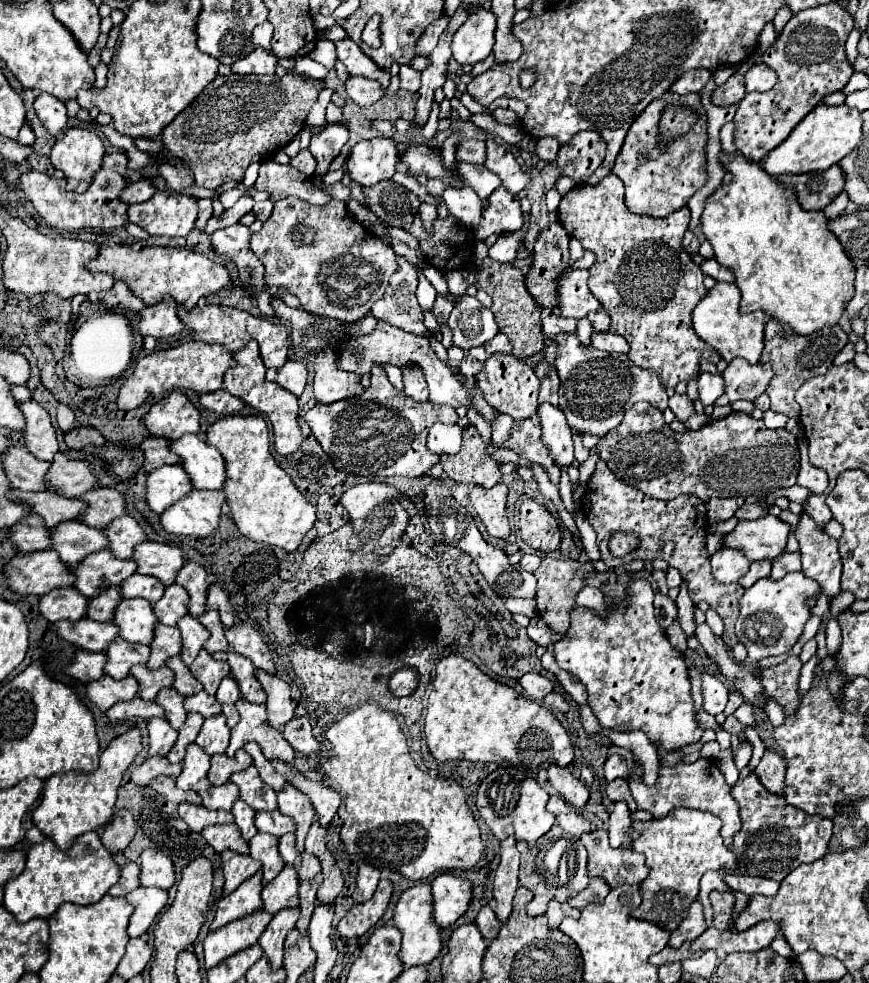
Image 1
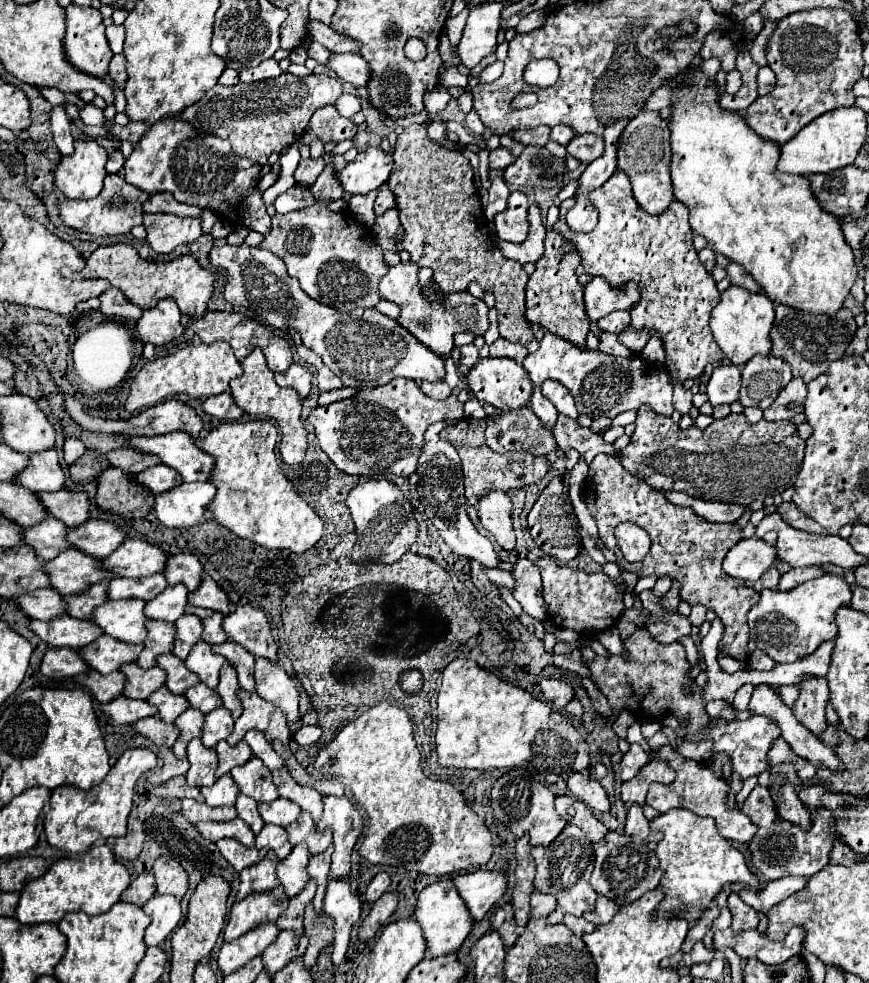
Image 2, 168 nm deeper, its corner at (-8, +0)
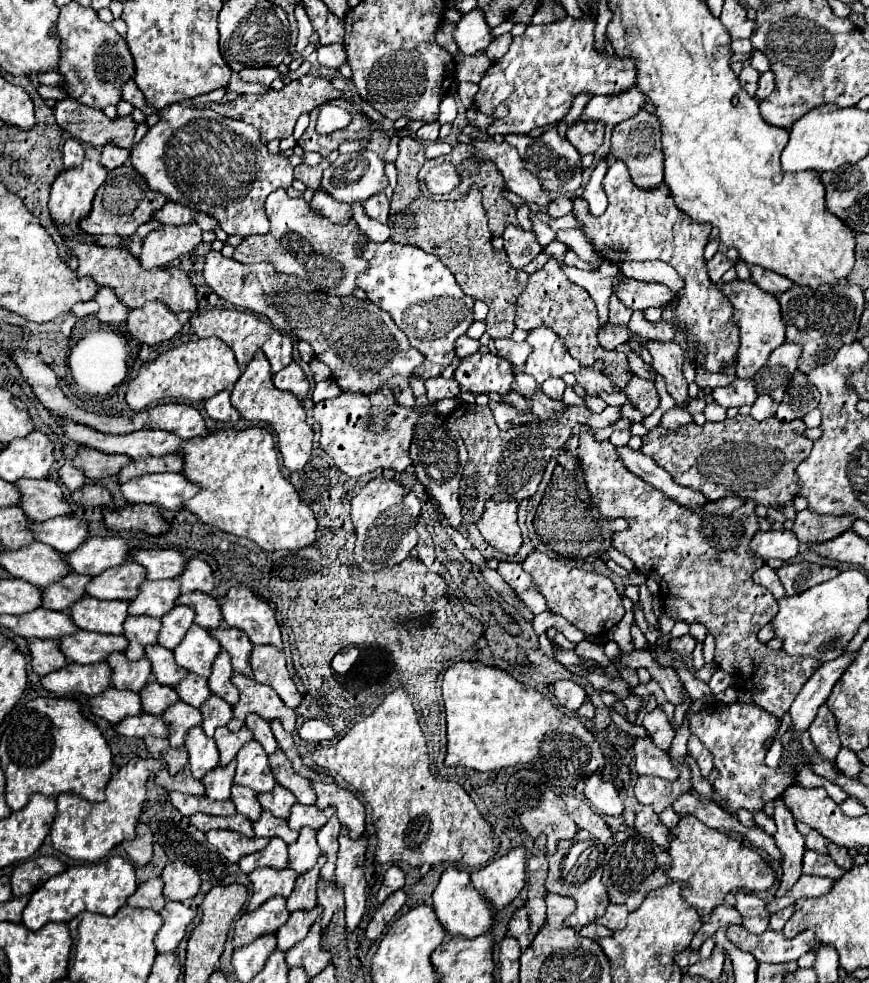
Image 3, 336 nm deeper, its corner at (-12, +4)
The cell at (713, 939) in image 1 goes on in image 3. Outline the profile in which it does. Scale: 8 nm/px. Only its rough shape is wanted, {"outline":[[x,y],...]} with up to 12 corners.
{"outline":[[746,929],[726,937],[758,961],[800,959],[814,941],[808,929],[794,939],[778,931],[754,935]]}

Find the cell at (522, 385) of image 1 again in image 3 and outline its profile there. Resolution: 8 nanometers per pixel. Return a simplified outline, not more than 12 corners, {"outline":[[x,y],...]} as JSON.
{"outline":[[474,353],[454,379],[464,391],[510,393],[514,367],[498,355]]}

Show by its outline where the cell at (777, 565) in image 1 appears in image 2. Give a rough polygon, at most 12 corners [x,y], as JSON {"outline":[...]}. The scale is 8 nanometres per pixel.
{"outline":[[798,567],[780,577],[780,591],[790,591],[822,577],[822,567]]}

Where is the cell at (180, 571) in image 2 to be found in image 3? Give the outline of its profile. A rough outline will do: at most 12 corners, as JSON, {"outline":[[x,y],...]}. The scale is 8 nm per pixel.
{"outline":[[178,549],[132,551],[148,579],[180,577],[188,557]]}

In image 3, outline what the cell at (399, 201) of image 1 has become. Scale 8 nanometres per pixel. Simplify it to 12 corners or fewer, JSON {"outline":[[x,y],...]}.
{"outline":[[384,193],[364,201],[372,219],[386,223],[390,201]]}

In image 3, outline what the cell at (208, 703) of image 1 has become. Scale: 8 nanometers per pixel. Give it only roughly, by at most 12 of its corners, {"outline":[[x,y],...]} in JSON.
{"outline":[[196,673],[184,677],[174,689],[194,707],[212,695],[208,681]]}

